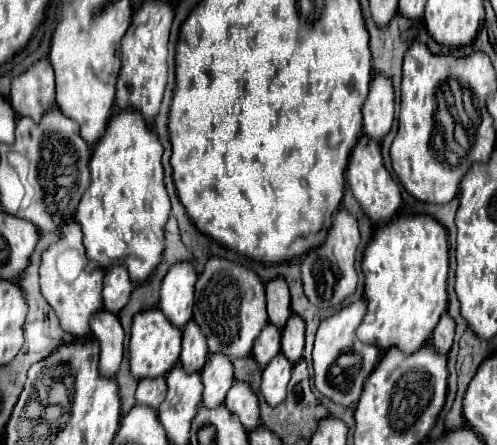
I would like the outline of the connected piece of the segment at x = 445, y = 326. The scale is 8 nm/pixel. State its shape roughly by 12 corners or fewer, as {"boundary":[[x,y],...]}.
{"boundary":[[443,313],[431,343],[449,353],[455,335],[455,321]]}

